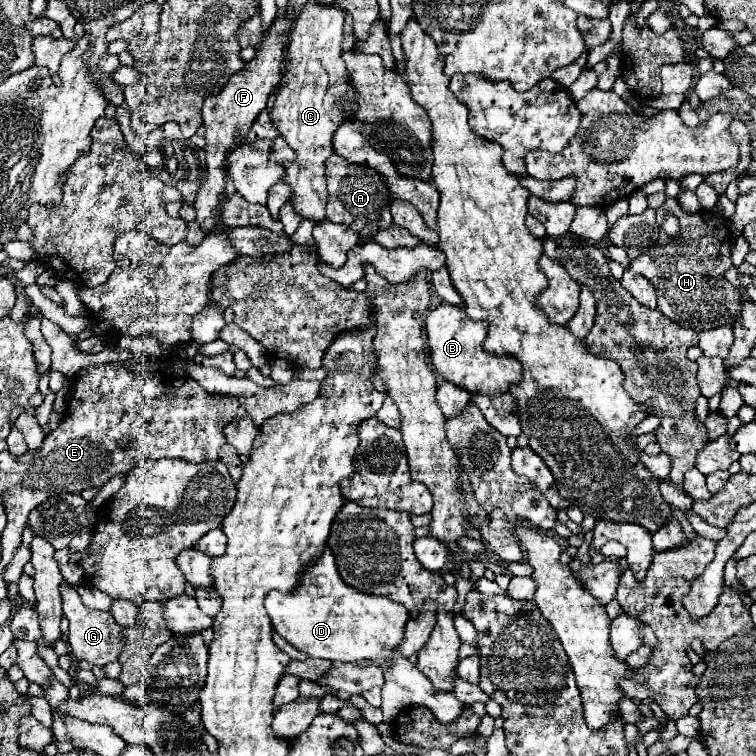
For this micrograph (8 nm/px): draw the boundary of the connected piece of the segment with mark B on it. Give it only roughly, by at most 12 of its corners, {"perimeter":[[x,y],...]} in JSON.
{"perimeter":[[439,304],[425,330],[435,370],[469,394],[497,396],[521,364],[481,348],[487,324]]}

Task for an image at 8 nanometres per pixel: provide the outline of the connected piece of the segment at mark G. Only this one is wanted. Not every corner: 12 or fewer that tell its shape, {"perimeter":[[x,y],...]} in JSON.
{"perimeter":[[61,584],[77,660],[115,662],[125,636],[109,612],[89,610]]}

